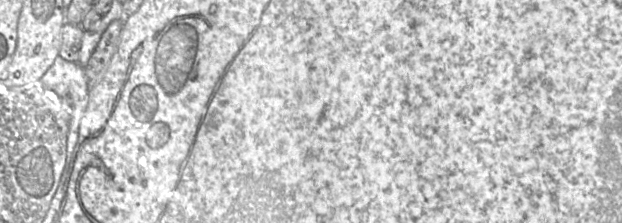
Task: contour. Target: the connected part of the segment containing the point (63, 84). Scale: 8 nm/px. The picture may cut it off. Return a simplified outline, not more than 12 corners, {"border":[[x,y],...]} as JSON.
{"border":[[58,56],[40,83],[67,102],[78,132],[89,96],[83,68]]}

